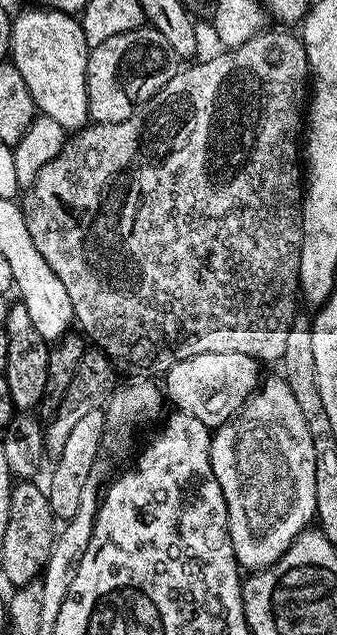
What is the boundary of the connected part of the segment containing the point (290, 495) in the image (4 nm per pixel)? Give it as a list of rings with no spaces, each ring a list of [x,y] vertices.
[[[264,378],[257,393],[244,403],[242,411],[214,428],[211,464],[217,485],[221,485],[221,493],[225,497],[229,537],[233,541],[233,553],[240,568],[254,573],[276,563],[294,539],[312,526],[317,509],[317,457],[313,453],[313,437],[309,437],[305,416],[297,406],[297,397],[293,397],[283,378]]]

